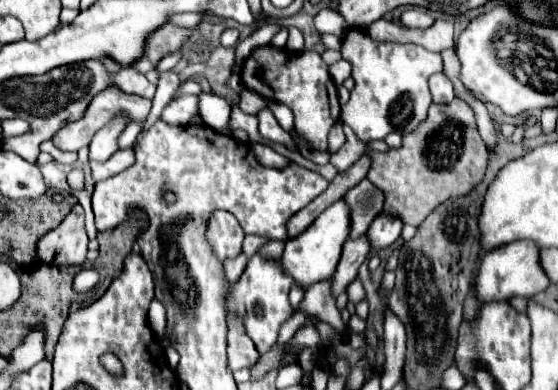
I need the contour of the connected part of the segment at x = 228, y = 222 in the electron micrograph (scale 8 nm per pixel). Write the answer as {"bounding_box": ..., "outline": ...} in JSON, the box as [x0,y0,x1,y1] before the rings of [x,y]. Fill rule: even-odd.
{"bounding_box":[207,210,243,260],"outline":[[[215,210],[215,214],[211,214],[207,224],[207,242],[211,242],[211,248],[219,260],[235,258],[241,254],[243,230],[233,214],[223,210]]]}

